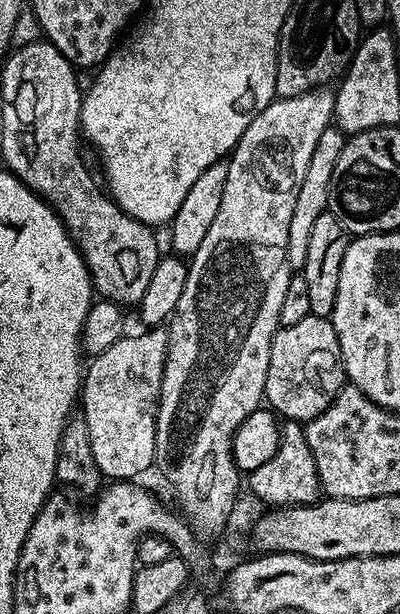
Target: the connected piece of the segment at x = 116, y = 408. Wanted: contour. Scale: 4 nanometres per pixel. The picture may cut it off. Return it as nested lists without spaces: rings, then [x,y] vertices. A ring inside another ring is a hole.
[[[149,326],[141,331],[145,332],[138,336],[121,336],[115,346],[92,357],[83,372],[79,408],[85,414],[87,430],[91,434],[91,454],[95,454],[95,466],[99,466],[102,477],[113,482],[129,482],[141,478],[137,476],[143,475],[149,467],[154,467],[157,455],[157,405],[161,403],[161,383],[169,349],[169,333],[161,326]]]

